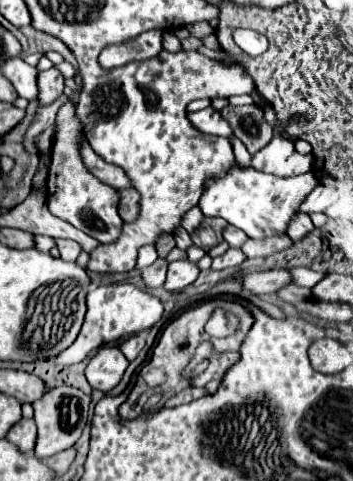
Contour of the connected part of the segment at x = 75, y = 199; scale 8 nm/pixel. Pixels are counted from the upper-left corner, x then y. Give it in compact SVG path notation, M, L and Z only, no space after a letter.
M67 101L57 113L57 135L55 135L51 161L49 161L49 175L45 183L47 207L55 217L85 231L99 243L113 243L119 237L123 227L123 221L117 213L119 195L113 187L101 183L97 177L93 177L85 169L79 155L79 145L77 145L81 137L83 137L83 125L75 115L75 105Z

